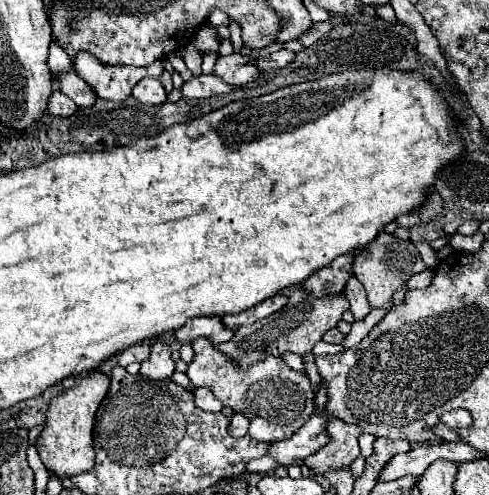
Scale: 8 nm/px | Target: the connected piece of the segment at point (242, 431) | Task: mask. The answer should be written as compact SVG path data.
M234 413L232 419L230 419L230 423L228 423L228 433L232 437L244 437L248 433L248 425L250 423L246 421L246 417L242 417L240 413Z

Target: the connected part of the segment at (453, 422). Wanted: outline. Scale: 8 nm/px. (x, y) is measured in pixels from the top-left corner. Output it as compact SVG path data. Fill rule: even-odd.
M456 409L456 411L450 411L450 413L444 413L442 415L442 421L450 427L450 429L456 429L456 427L470 427L470 413L466 413L466 409Z

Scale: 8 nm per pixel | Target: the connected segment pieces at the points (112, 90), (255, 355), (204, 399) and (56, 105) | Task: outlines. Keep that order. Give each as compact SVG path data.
M78 53L74 71L96 91L100 99L126 101L132 93L132 87L146 75L160 79L164 73L164 61L154 61L148 67L118 65L118 69L102 69L102 65L98 65L90 53Z
M294 285L294 287L286 289L286 297L290 299L288 305L270 317L270 333L268 333L268 317L266 317L266 319L256 321L252 325L240 327L230 341L216 345L216 349L234 357L236 361L240 361L244 365L250 365L254 361L262 361L262 357L266 357L266 353L272 353L276 357L282 357L286 351L304 355L304 353L310 353L312 347L322 339L322 335L328 329L336 327L338 321L342 319L344 311L350 309L344 293L314 297L312 293Z
M198 387L198 389L194 391L194 403L196 403L196 407L202 409L202 411L212 411L212 413L216 413L216 411L222 409L222 403L220 403L220 401L214 397L214 393L212 393L210 389L206 389L206 387Z
M54 91L50 97L50 105L48 105L48 113L52 117L72 117L76 113L76 105L70 97L66 97L62 91Z

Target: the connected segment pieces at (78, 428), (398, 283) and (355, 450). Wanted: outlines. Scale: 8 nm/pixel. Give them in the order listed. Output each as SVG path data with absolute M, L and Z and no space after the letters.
M92 369L86 377L82 377L74 387L58 393L46 411L44 431L36 441L36 449L42 457L42 463L56 475L80 475L84 469L94 467L94 449L92 449L92 429L94 429L94 415L100 401L108 393L110 379L100 371Z
M380 231L378 237L366 245L354 257L354 277L364 285L368 301L372 307L390 307L392 295L406 285L408 277L414 273L424 271L426 265L418 253L418 249L410 241L402 241L392 233Z
M328 417L326 431L330 435L330 441L314 455L304 459L306 465L316 473L342 469L360 455L358 435L362 433L362 429L358 425L350 425L350 423L344 423L342 419Z

